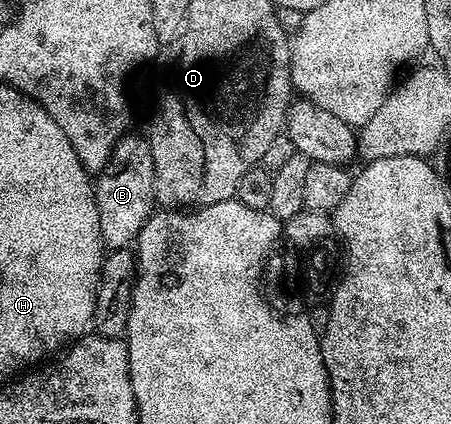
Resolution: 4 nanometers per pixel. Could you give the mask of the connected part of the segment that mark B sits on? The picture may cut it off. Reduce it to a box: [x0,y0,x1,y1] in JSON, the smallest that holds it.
[95,134,155,250]

